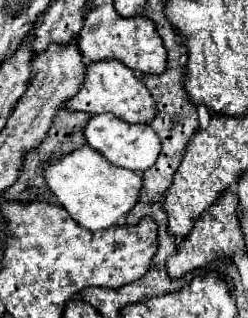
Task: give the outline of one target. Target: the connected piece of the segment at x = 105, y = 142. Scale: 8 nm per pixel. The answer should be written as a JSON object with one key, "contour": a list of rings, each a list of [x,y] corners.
{"contour":[[[112,114],[92,116],[84,126],[84,138],[86,138],[86,144],[96,152],[100,152],[110,164],[118,168],[136,170],[136,172],[148,170],[160,154],[160,138],[150,128],[150,124],[128,124],[114,118]]]}

